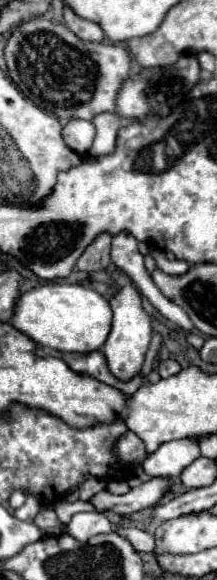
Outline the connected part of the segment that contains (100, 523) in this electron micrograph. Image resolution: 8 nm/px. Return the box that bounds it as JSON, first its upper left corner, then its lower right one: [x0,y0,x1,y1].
[68,512,112,542]

